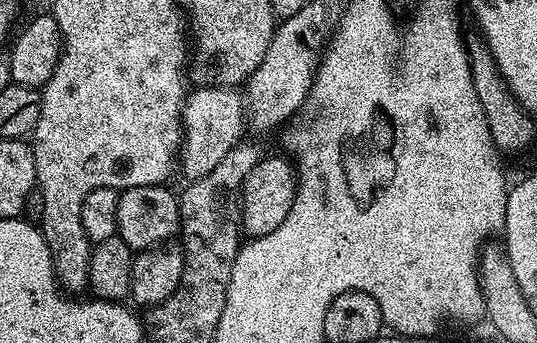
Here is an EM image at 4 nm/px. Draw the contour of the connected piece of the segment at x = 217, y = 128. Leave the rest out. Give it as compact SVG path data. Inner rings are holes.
M208 86L192 89L183 104L183 145L177 159L181 170L194 180L213 172L221 160L244 137L245 98L238 89L230 86Z

